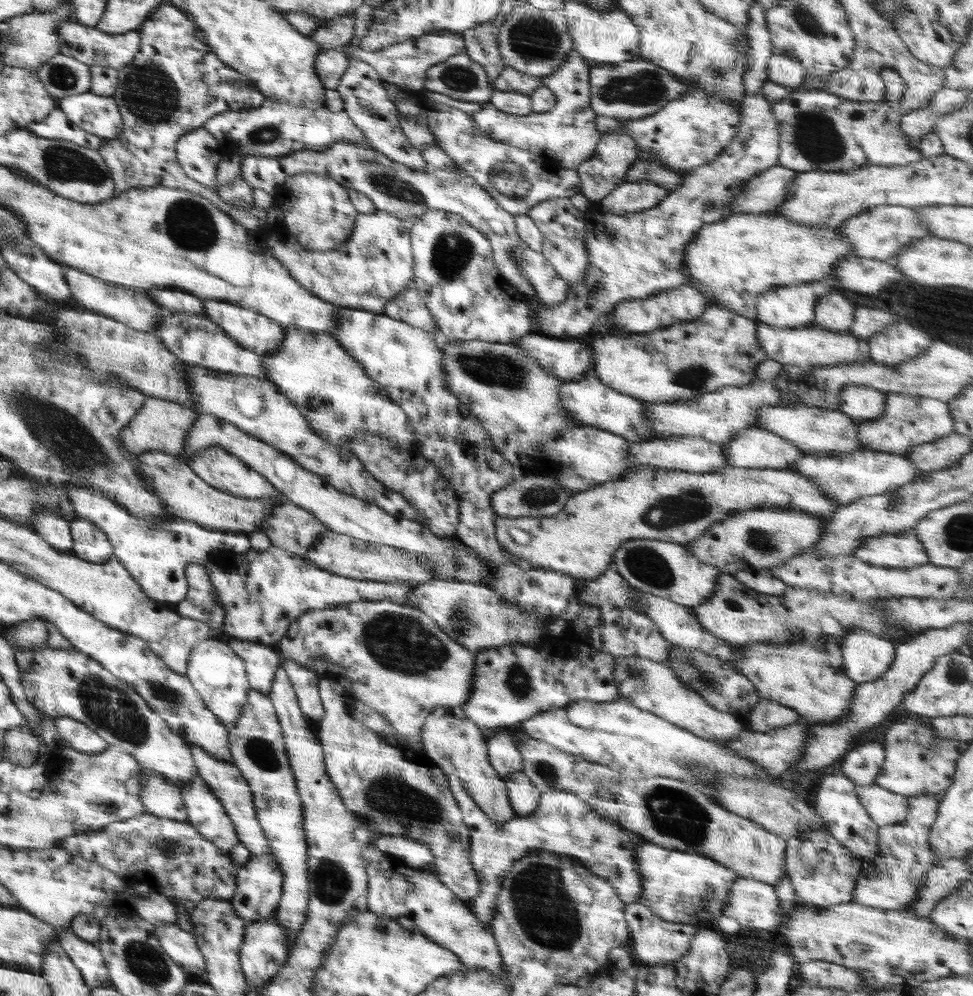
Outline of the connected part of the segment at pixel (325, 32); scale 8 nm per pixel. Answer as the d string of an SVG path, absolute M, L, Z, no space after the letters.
M351 13L340 18L334 18L330 22L322 22L317 30L308 35L312 41L318 43L319 52L328 49L340 49L342 45L350 43L354 38L354 26L356 16Z

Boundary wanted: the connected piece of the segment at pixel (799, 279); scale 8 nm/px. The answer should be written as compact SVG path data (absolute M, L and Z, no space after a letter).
M733 213L726 220L705 225L699 229L694 241L685 248L686 283L692 284L707 300L709 305L730 309L740 316L757 321L755 306L758 296L775 287L834 280L843 259L855 256L855 247L834 228L807 226L776 214Z

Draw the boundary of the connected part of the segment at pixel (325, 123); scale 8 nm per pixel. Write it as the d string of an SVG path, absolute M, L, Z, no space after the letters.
M264 100L260 108L217 114L201 127L208 130L220 143L232 142L234 150L243 156L260 155L278 158L304 148L322 152L340 140L348 140L352 144L362 142L364 146L369 146L366 135L354 125L346 111L332 112L328 107L314 110L294 106L288 102L276 102L276 100L274 102Z

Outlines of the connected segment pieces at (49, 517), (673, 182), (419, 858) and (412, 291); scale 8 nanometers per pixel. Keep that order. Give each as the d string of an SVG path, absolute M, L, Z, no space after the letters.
M41 511L32 516L29 525L32 530L61 552L71 552L74 549L74 536L71 534L71 524L58 513Z
M637 160L626 171L624 182L638 182L642 180L664 185L668 192L670 192L674 191L678 187L678 183L682 181L682 172L672 171L670 168L657 163Z
M380 835L374 839L374 847L413 869L435 860L428 845L404 835Z
M410 280L407 292L392 300L382 314L432 332L441 338L438 328L436 328L436 324L432 320L432 314L425 308L425 305L418 297L414 280Z

